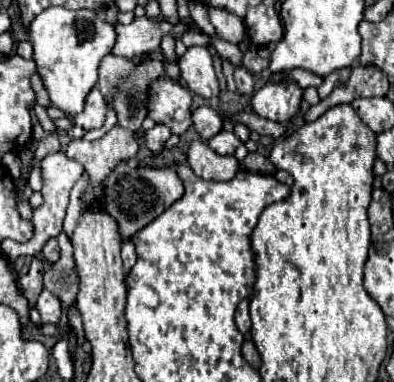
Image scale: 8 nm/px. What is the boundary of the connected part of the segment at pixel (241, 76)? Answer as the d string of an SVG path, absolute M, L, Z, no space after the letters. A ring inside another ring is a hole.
M236 67L234 69L234 79L236 79L236 87L240 93L246 93L250 95L254 91L254 81L252 81L252 75L244 69L244 67Z

